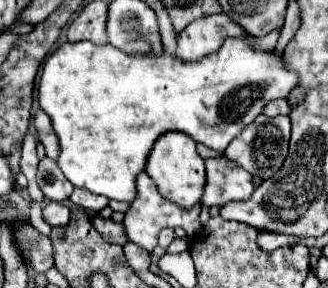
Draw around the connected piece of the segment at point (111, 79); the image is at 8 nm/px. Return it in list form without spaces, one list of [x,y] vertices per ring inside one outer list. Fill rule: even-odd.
[[[226,39],[220,47],[220,51],[216,53],[210,53],[206,55],[204,59],[196,61],[196,63],[184,63],[180,59],[172,59],[168,53],[162,53],[160,57],[154,57],[154,55],[126,55],[122,51],[118,51],[116,47],[112,45],[94,45],[90,41],[80,41],[80,43],[62,43],[44,63],[44,69],[42,69],[42,77],[40,77],[40,87],[38,87],[38,101],[40,101],[40,107],[48,113],[50,121],[52,121],[52,127],[58,135],[58,141],[60,141],[60,155],[58,155],[58,167],[62,169],[62,173],[66,175],[66,179],[74,185],[74,187],[84,187],[96,195],[104,195],[108,199],[116,199],[116,201],[132,201],[134,195],[136,195],[136,175],[140,171],[144,171],[144,165],[146,165],[146,157],[152,149],[152,143],[166,131],[170,129],[178,129],[178,131],[184,131],[188,133],[194,141],[198,143],[204,143],[206,147],[210,149],[216,149],[220,153],[224,153],[226,145],[242,131],[244,125],[252,123],[256,119],[256,115],[262,113],[262,107],[270,101],[270,99],[276,99],[276,97],[288,97],[288,93],[294,89],[294,85],[298,83],[298,77],[296,73],[288,71],[284,61],[282,59],[274,59],[272,53],[266,53],[266,51],[254,51],[246,41],[242,39]],[[244,87],[256,87],[260,97],[258,99],[244,99],[240,101],[238,105],[234,103],[234,97],[240,93],[240,89]]]

